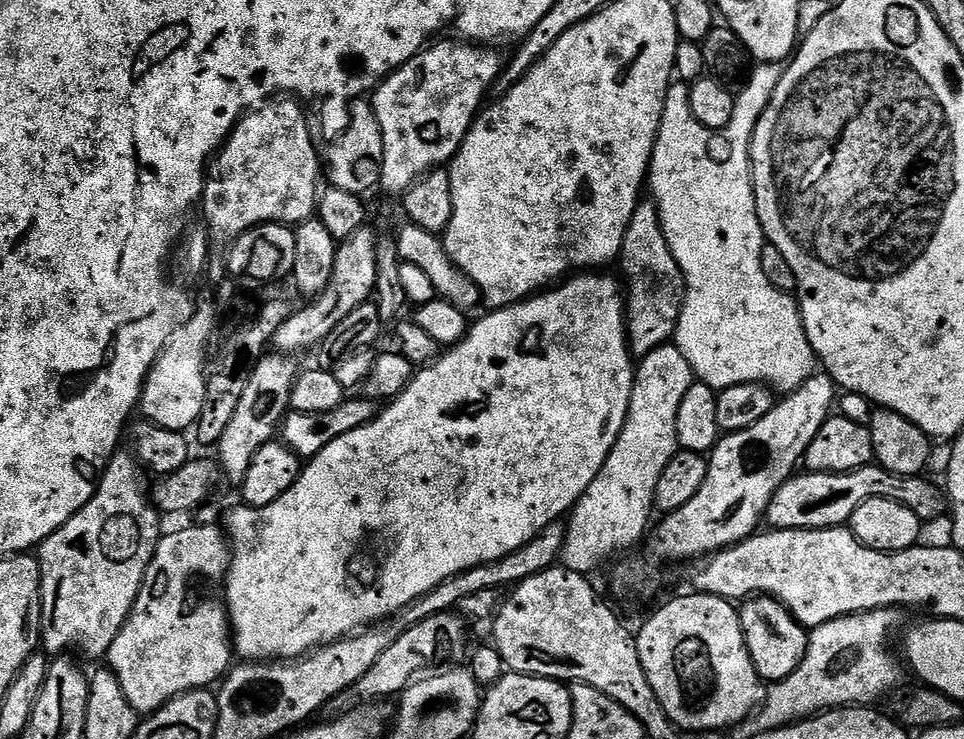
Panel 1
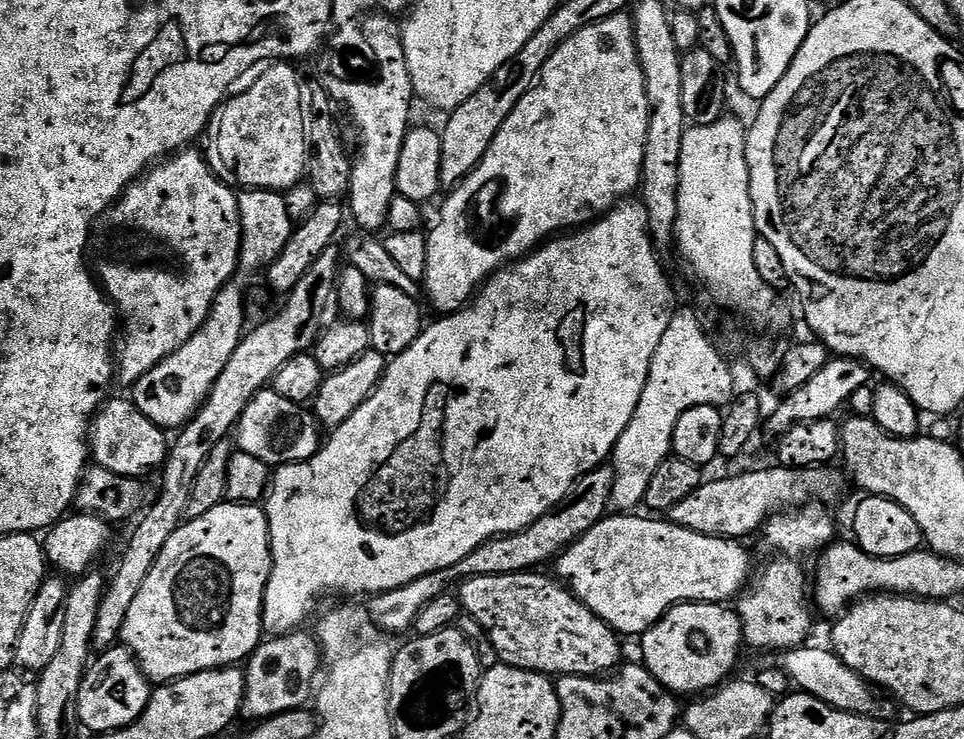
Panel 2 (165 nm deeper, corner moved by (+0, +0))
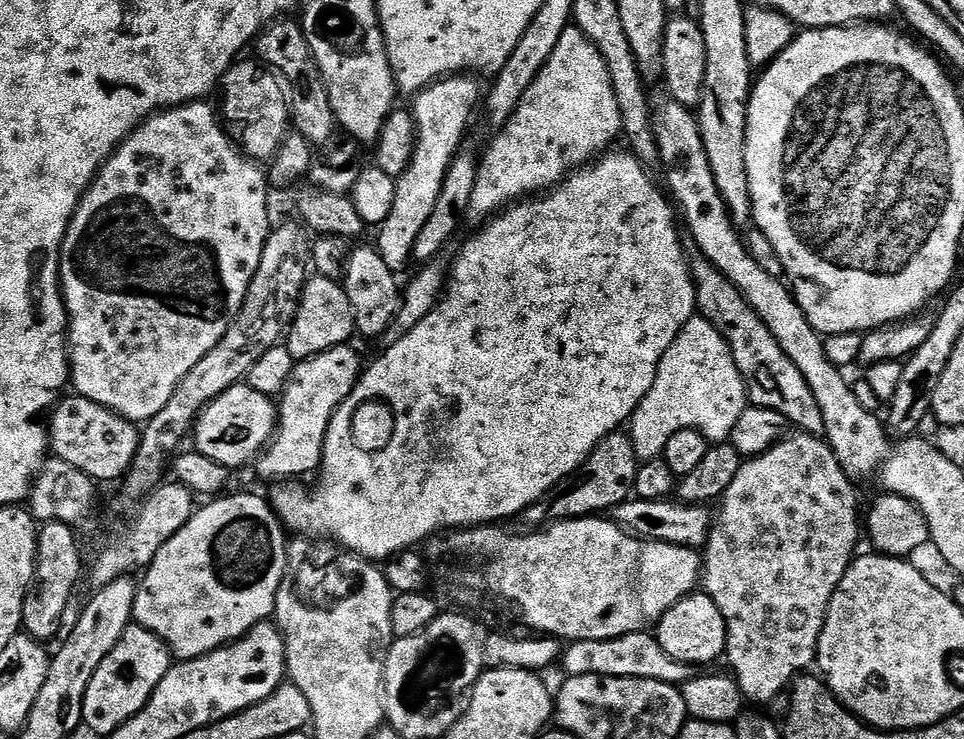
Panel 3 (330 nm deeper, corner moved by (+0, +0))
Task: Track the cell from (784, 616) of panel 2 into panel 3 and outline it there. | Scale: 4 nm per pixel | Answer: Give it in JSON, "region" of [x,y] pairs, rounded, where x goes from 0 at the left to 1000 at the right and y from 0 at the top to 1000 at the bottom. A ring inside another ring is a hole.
{"region":[[[827,583],[814,590],[788,617],[773,621],[746,678],[747,698],[745,693],[740,702],[734,731],[728,743],[728,796],[749,831],[755,859],[753,894],[755,893],[756,901],[759,903],[758,913],[777,954],[796,955],[805,940],[814,935],[827,915],[846,899],[846,881],[853,847],[857,842],[861,809],[865,809],[865,798],[871,796],[878,771],[884,765],[890,747],[888,729],[894,725],[894,698],[893,694],[892,698],[888,694],[888,666],[884,660],[887,660],[885,651],[881,650],[880,643],[873,636],[869,620],[858,599],[850,590],[839,590],[836,585]]]}

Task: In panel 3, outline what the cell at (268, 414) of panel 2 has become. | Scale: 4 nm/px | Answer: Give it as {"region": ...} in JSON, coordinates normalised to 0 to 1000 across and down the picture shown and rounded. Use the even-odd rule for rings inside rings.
{"region":[[[250,517],[226,533],[207,556],[201,575],[202,610],[226,625],[231,633],[244,636],[252,628],[260,629],[278,605],[286,589],[288,547],[283,537],[269,532],[256,517]]]}

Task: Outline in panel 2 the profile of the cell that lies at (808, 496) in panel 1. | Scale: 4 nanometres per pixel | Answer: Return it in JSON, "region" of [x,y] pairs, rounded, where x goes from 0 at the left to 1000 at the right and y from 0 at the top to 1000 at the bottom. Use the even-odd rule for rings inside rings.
{"region":[[[808,631],[800,632],[801,633],[788,633],[785,636],[785,639],[768,639],[765,641],[765,644],[755,644],[752,647],[752,650],[739,650],[735,652],[735,655],[734,651],[727,654],[726,659],[720,663],[720,668],[716,668],[716,674],[707,674],[707,679],[703,679],[701,685],[693,689],[691,694],[692,702],[696,704],[698,709],[702,709],[709,714],[715,714],[724,723],[732,723],[733,725],[749,725],[752,731],[768,731],[769,728],[773,728],[772,725],[778,724],[779,720],[787,721],[794,705],[806,696],[812,694],[814,690],[826,690],[830,686],[844,681],[848,681],[852,685],[860,685],[859,682],[863,682],[866,679],[866,677],[871,677],[876,671],[876,650],[878,655],[878,644],[870,632],[868,632],[869,635],[867,635],[867,631],[848,631],[845,633],[811,633]]]}

